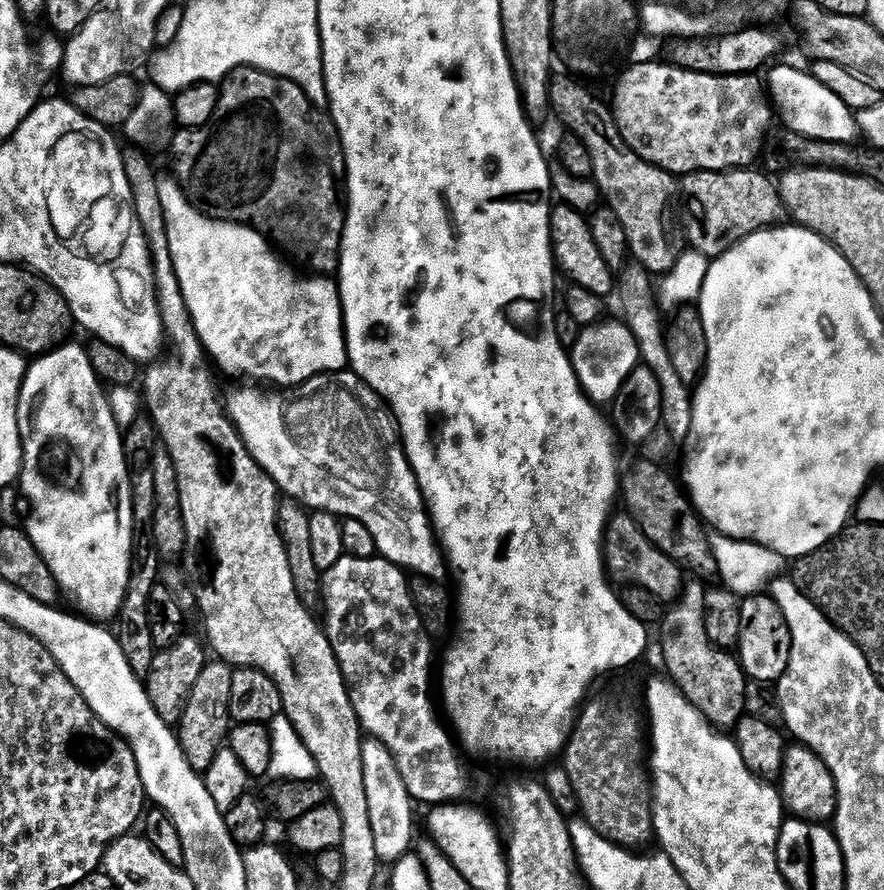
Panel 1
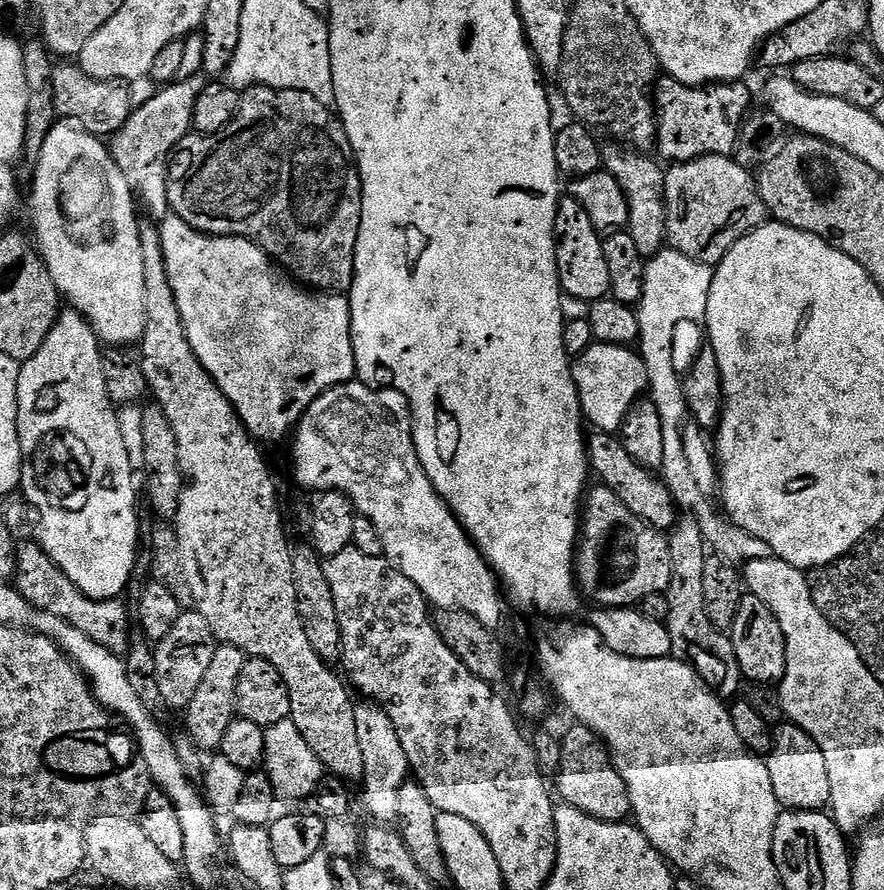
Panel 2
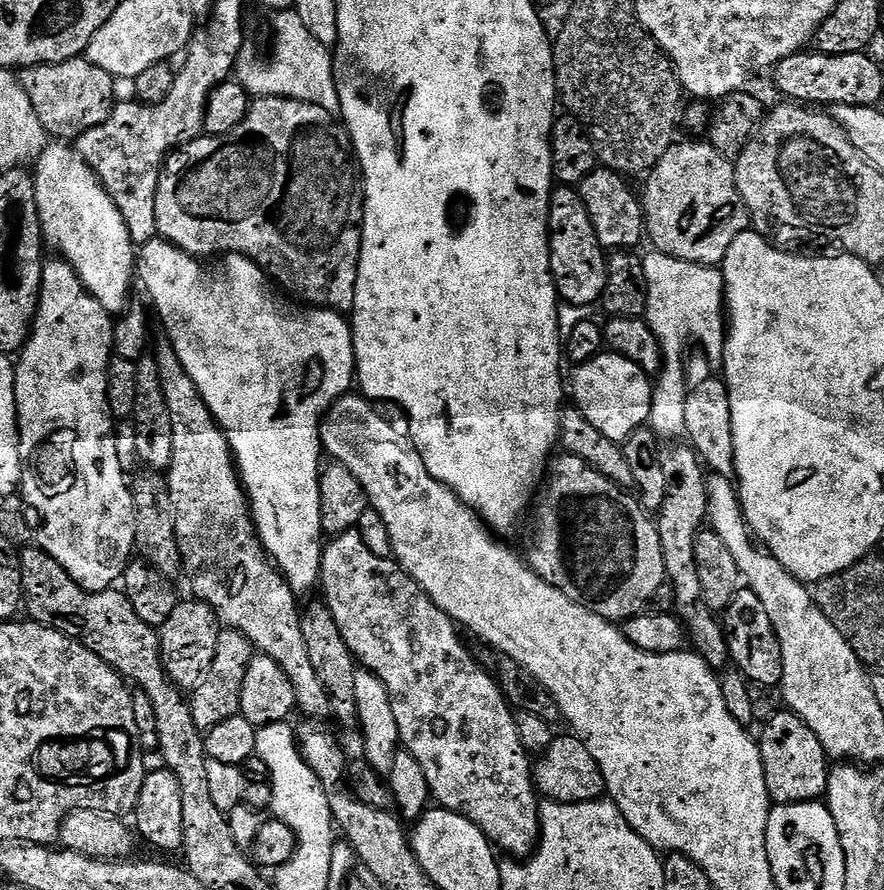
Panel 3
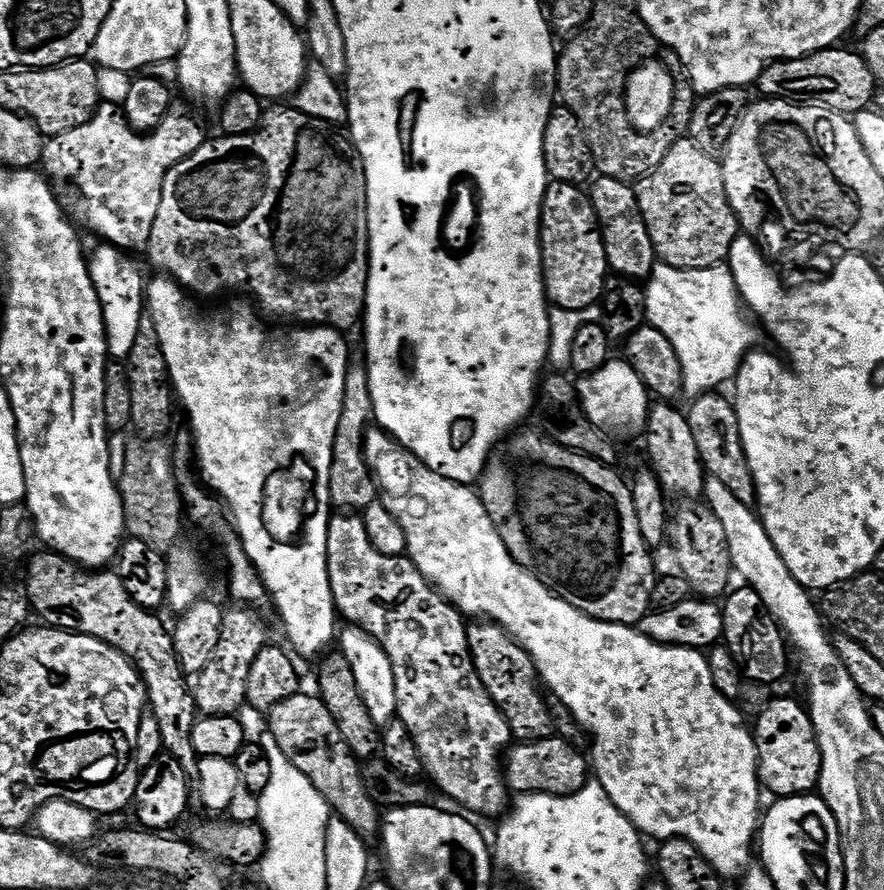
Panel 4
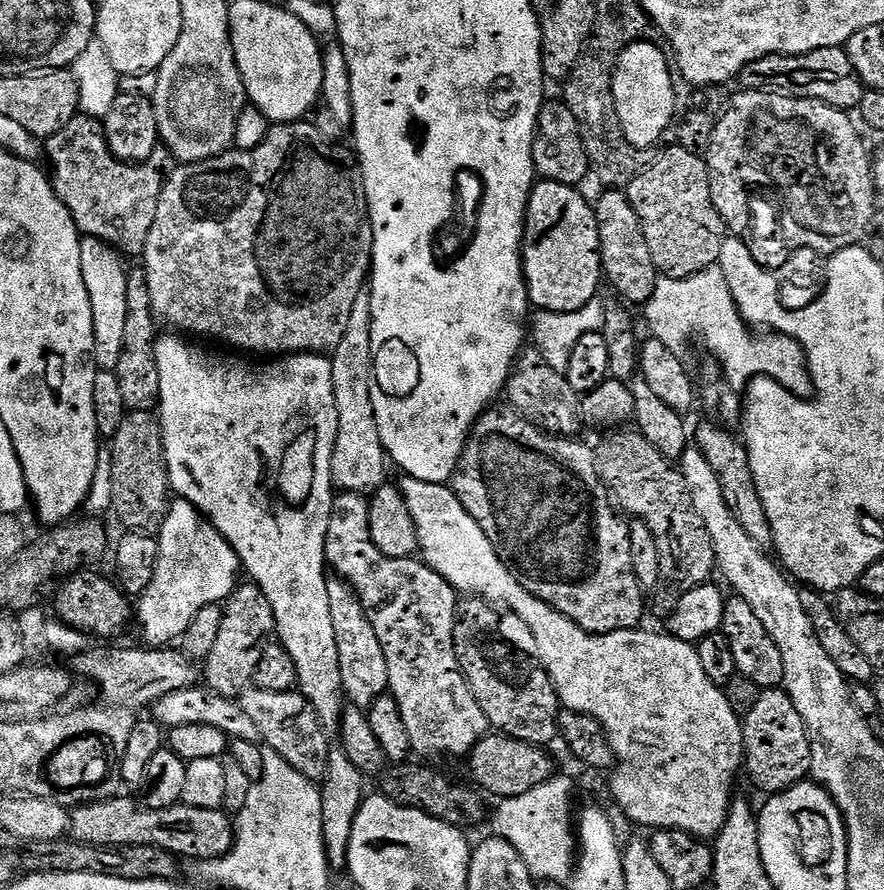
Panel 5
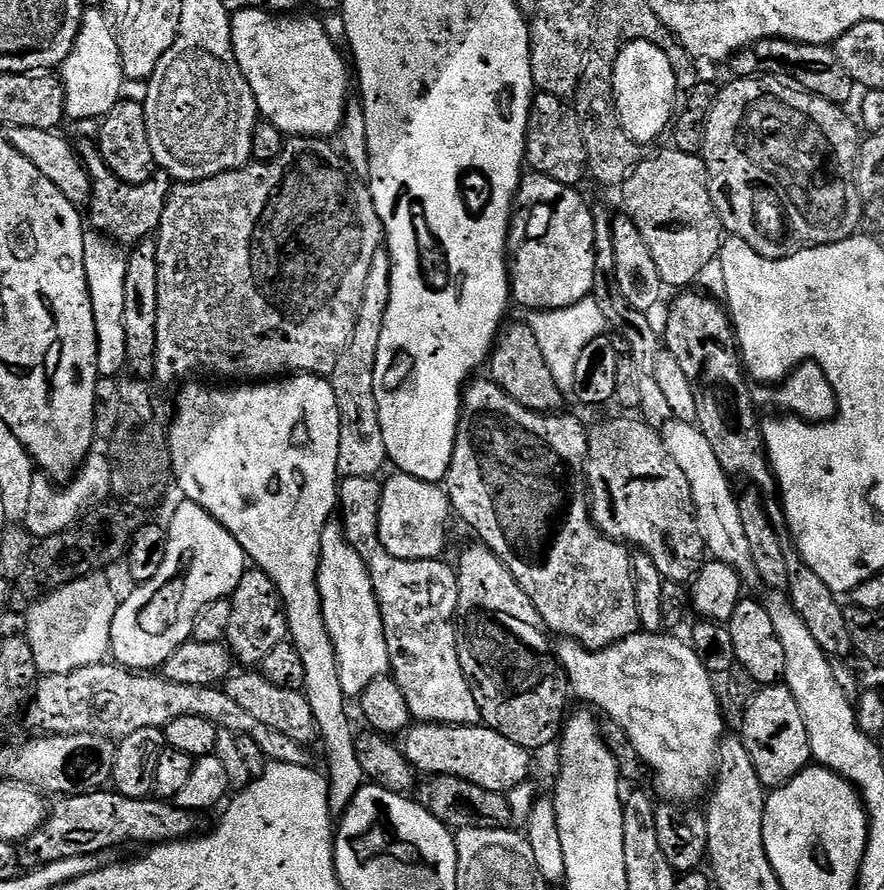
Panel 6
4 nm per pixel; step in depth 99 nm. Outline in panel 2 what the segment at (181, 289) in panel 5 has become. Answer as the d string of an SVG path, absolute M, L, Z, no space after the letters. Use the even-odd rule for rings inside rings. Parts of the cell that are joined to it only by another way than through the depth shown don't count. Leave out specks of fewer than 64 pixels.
M265 84L243 89L238 114L234 114L232 121L222 130L218 130L218 134L190 134L182 138L182 142L178 142L168 161L168 206L171 215L182 218L182 222L186 222L196 232L204 232L207 236L237 236L254 242L267 256L271 256L285 273L291 274L309 289L329 294L344 294L351 289L358 230L362 222L360 166L356 162L356 151L352 149L352 143L339 115L333 109L322 106L322 102L318 102L318 98L310 94L298 90L271 88Z

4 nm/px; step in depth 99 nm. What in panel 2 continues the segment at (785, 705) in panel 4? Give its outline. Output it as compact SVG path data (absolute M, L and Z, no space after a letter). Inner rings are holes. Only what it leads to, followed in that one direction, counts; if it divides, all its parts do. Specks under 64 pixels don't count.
M791 722L784 723L773 731L772 734L772 751L767 753L766 763L770 770L770 786L774 786L774 798L778 798L781 809L791 810L794 812L819 812L827 809L831 805L830 798L830 774L826 774L826 758L822 750L818 750L818 742L806 734L796 724Z

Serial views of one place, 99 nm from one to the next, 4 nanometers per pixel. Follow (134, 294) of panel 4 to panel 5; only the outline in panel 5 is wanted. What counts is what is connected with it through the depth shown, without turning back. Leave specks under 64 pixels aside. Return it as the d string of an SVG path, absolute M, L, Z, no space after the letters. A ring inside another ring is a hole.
M93 236L83 237L80 249L82 250L83 280L86 282L87 293L91 296L91 312L94 314L96 365L99 369L115 371L122 354L126 319L129 314L128 270L122 264L124 256L111 244Z

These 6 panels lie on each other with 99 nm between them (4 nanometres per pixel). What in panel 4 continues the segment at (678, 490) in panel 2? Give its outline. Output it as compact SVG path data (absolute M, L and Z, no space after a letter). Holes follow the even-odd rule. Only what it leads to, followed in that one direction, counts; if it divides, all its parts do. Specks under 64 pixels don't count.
M657 263L646 281L646 306L647 323L662 330L678 353L684 375L683 395L688 398L723 389L720 387L727 380L735 381L740 361L753 351L752 343L758 340L752 321L742 307L736 279L727 266L675 268Z

